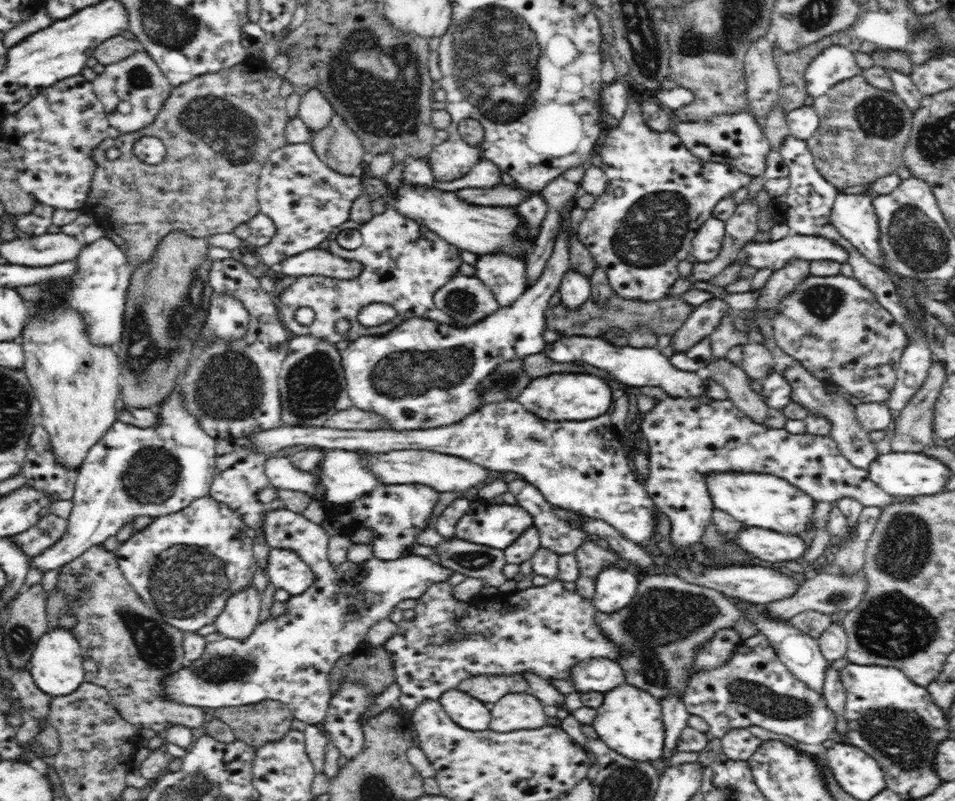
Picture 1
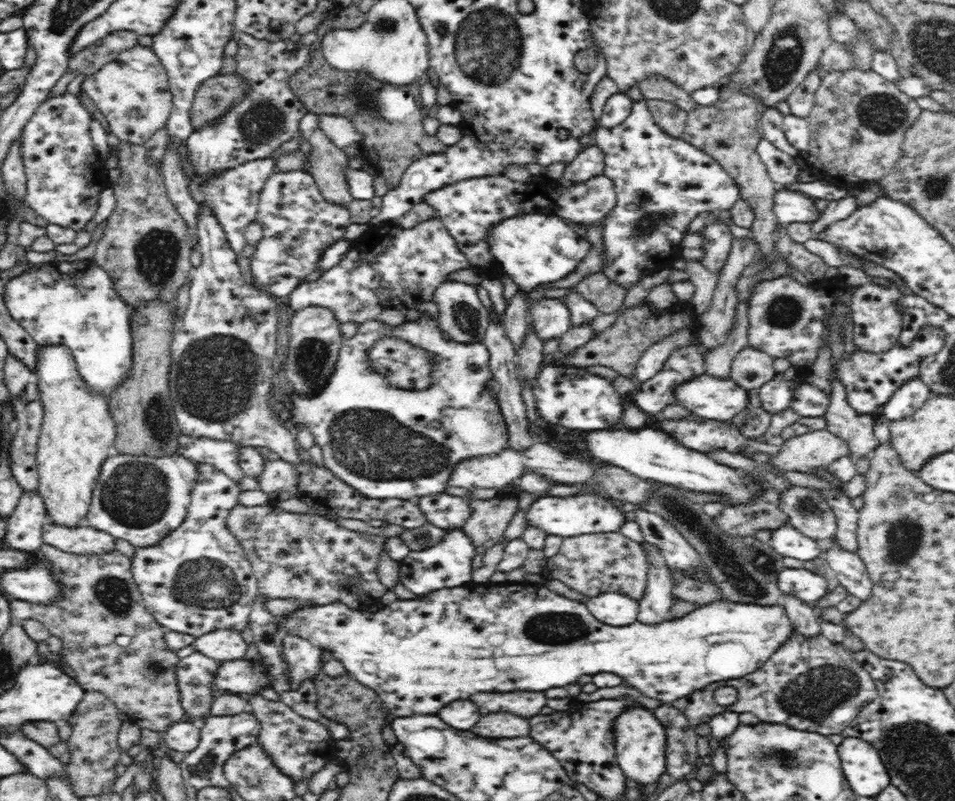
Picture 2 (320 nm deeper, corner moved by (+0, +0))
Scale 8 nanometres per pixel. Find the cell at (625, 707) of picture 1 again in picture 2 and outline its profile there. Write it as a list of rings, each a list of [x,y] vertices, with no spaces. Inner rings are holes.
[[[642,705],[630,706],[620,716],[614,718],[611,735],[615,744],[616,760],[630,784],[652,784],[658,782],[660,777],[667,773],[665,732],[664,725],[660,724],[653,711]]]

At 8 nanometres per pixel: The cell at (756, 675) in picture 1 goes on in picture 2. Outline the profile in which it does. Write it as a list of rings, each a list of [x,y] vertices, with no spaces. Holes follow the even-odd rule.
[[[795,632],[766,660],[762,668],[752,674],[707,684],[686,698],[673,700],[671,705],[688,717],[692,727],[702,722],[708,724],[713,716],[730,710],[740,714],[752,713],[762,722],[786,724],[801,731],[817,732],[824,736],[840,734],[850,726],[864,705],[877,697],[874,679],[852,654],[843,643],[832,642],[822,634],[806,637]],[[724,685],[737,690],[737,699],[729,707],[718,705],[714,699],[714,690]]]

